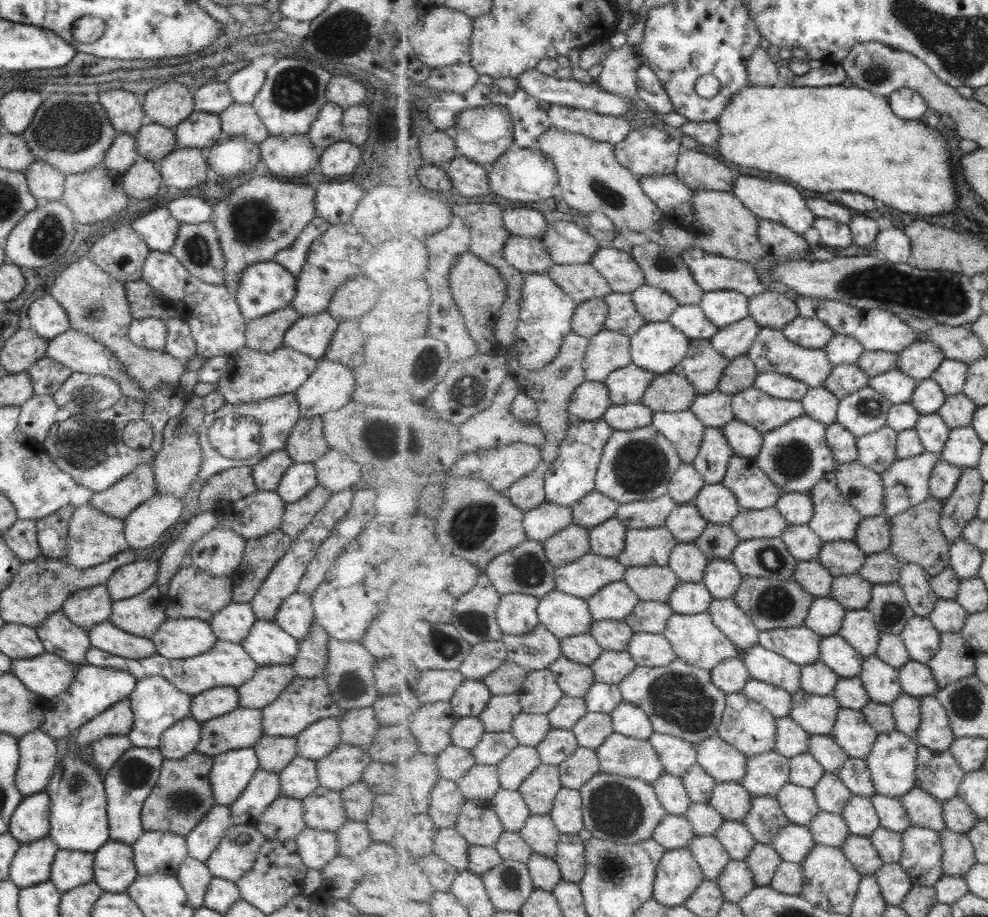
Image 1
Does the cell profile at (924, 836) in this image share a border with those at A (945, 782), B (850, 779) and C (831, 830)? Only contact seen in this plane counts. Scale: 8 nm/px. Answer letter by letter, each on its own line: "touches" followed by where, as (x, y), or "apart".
A: apart
B: apart
C: apart

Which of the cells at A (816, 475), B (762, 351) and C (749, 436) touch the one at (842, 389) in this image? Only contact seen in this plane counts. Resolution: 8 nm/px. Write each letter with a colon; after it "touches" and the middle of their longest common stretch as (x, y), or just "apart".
A: apart
B: touches (828, 375)
C: apart

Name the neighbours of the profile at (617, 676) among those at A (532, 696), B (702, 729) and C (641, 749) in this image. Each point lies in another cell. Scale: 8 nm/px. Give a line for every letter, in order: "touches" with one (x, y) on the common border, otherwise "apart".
A: apart
B: touches (627, 675)
C: apart

